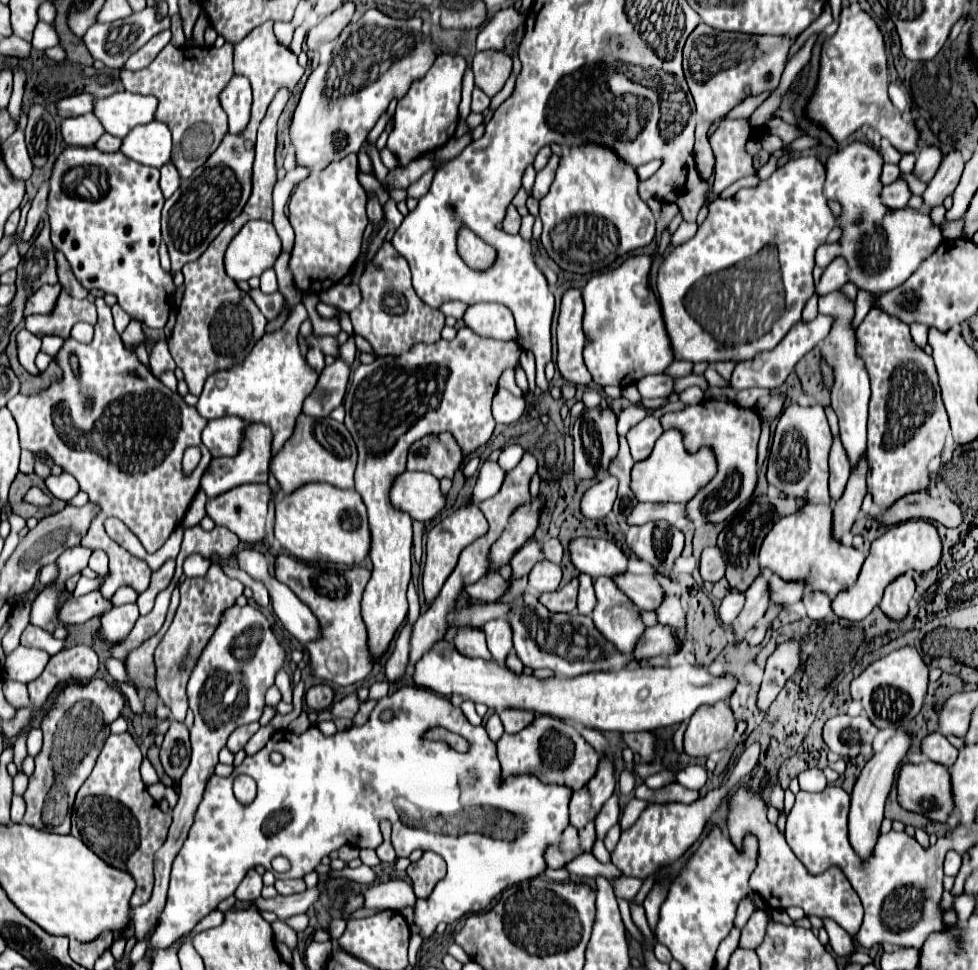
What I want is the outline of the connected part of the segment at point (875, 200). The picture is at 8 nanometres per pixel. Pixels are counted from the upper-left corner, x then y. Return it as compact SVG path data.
M850 142L836 150L826 160L826 184L824 196L836 200L842 208L836 218L836 226L842 230L840 236L840 256L848 262L848 282L864 292L888 292L920 266L942 242L940 226L930 218L930 212L916 208L892 210L882 204L882 154L866 142Z

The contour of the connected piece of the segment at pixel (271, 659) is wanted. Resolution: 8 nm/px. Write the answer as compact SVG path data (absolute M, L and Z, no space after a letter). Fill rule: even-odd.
M234 604L222 614L216 632L204 646L204 652L200 654L188 680L188 700L194 712L194 726L190 728L192 760L182 776L180 800L172 810L174 822L170 826L168 838L162 844L162 848L156 852L156 860L154 860L156 884L152 898L146 904L134 908L132 912L136 940L150 940L154 936L154 930L158 928L160 916L166 906L172 862L194 824L196 808L204 796L208 780L214 776L214 768L218 764L218 752L226 746L228 736L238 726L260 720L266 706L266 690L274 686L274 678L282 668L286 668L286 662L288 662L288 654L282 648L280 640L274 636L270 622L262 610L258 610L254 604L246 604L244 608ZM242 692L246 704L242 704Z

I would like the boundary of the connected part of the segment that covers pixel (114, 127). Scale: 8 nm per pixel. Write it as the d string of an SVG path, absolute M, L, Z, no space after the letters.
M116 92L108 98L96 100L94 114L100 118L108 134L124 138L132 128L154 122L156 110L158 110L156 96Z

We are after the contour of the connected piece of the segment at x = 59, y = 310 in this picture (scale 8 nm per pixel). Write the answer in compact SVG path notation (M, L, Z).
M61 290L58 304L50 314L34 314L26 318L26 330L36 336L58 334L68 338L76 322L96 324L96 306L90 300L76 300L66 290Z

